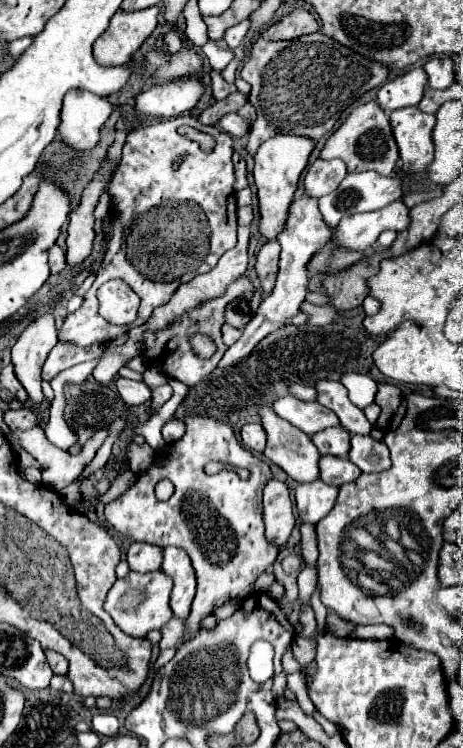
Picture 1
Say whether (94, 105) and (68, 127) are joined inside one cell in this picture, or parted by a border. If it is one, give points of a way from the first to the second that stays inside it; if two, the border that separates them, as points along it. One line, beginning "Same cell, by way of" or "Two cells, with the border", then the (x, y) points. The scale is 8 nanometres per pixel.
Same cell, by way of (79, 113)

